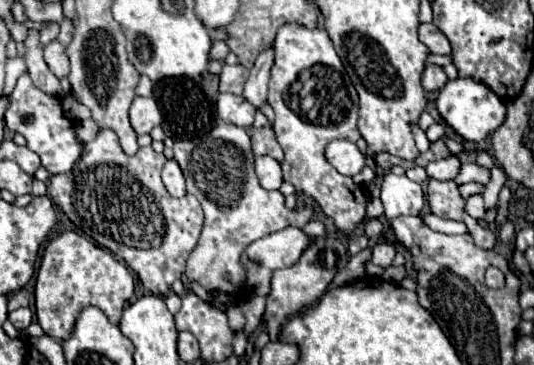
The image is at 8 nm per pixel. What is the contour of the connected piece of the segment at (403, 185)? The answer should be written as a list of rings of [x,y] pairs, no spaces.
[[[387,173],[383,177],[379,199],[385,207],[387,219],[399,215],[419,215],[425,205],[421,185],[405,175],[395,175],[395,173]]]

